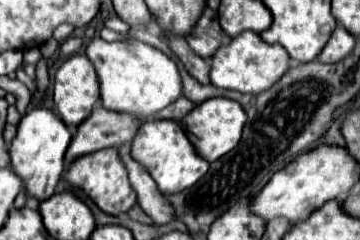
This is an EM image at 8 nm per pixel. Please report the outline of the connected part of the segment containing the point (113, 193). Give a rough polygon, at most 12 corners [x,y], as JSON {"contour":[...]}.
{"contour":[[116,148],[72,162],[66,182],[106,214],[136,204]]}

